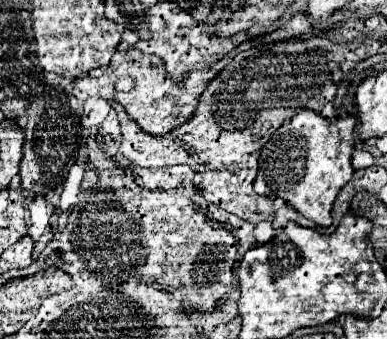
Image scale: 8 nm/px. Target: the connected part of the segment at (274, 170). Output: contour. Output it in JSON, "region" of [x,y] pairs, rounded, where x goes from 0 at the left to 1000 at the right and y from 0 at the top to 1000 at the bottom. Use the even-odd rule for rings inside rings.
{"region":[[[783,322],[742,351],[690,416],[669,451],[669,504],[654,540],[654,563],[700,587],[726,581],[757,617],[829,670],[855,664],[855,611],[876,558],[907,528],[907,451],[917,345],[845,351],[804,322]]]}

